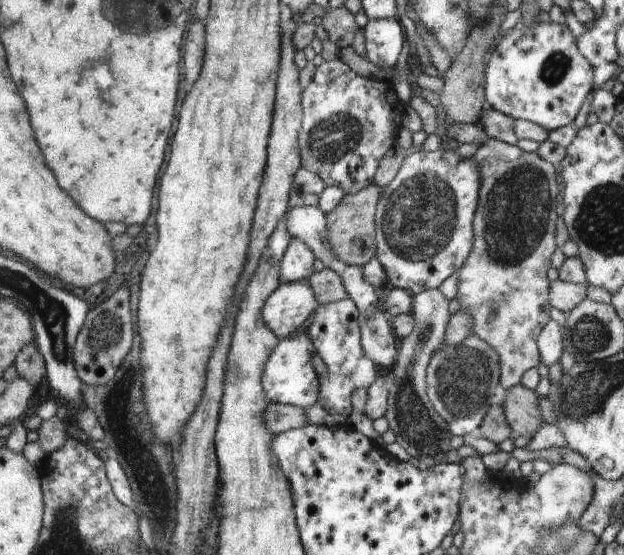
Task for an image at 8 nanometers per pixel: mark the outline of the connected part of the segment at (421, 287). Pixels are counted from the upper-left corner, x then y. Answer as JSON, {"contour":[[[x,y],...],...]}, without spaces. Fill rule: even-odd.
{"contour":[[[419,149],[411,150],[407,156],[400,163],[398,173],[393,177],[384,189],[382,189],[381,199],[377,205],[376,215],[376,242],[377,242],[377,255],[376,259],[384,269],[387,282],[390,287],[404,289],[412,296],[422,293],[424,290],[436,289],[440,287],[452,273],[456,273],[464,265],[464,261],[468,259],[468,253],[472,251],[472,243],[474,243],[474,216],[476,215],[476,208],[478,207],[479,189],[480,189],[480,171],[478,165],[474,163],[474,159],[463,160],[457,151],[437,149],[436,151],[424,153]]]}

